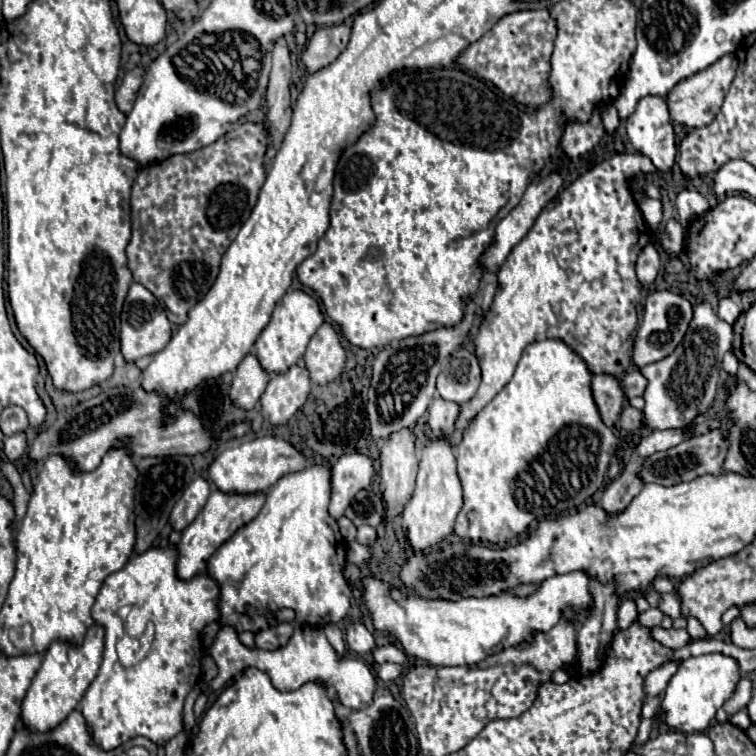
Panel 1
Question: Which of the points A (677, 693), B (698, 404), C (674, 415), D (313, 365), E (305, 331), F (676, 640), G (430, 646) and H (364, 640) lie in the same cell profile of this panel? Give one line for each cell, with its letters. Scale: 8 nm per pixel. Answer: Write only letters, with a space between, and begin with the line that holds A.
A
B C
D
E
F
G
H

